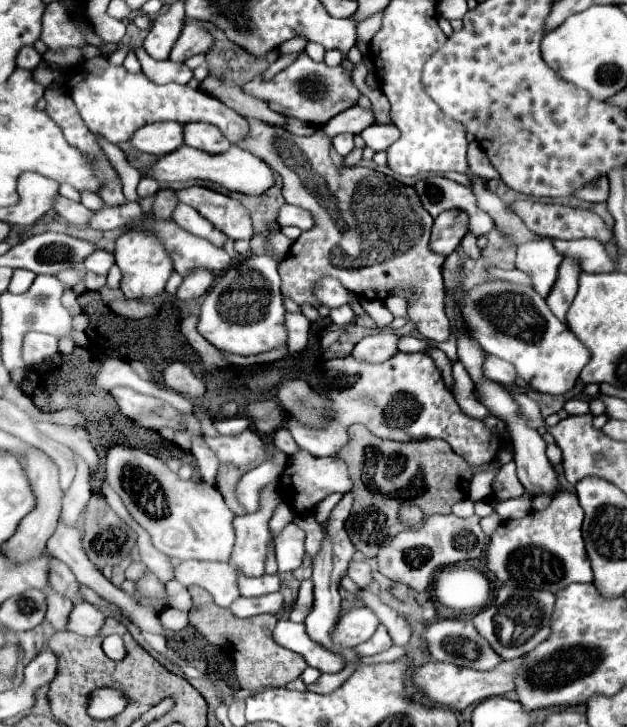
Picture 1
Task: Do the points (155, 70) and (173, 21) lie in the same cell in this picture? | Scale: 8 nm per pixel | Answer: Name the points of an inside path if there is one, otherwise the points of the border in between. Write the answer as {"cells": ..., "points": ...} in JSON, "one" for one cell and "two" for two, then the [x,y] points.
{"cells":"two","points":[[143,46],[145,48],[145,51],[147,51],[147,53],[151,57],[154,57],[158,60],[169,59]]}

